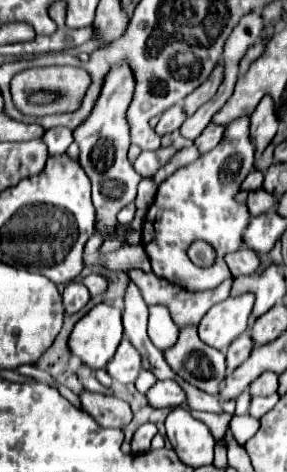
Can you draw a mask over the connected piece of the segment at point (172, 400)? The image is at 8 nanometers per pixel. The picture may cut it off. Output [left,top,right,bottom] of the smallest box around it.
[147,379,187,409]

